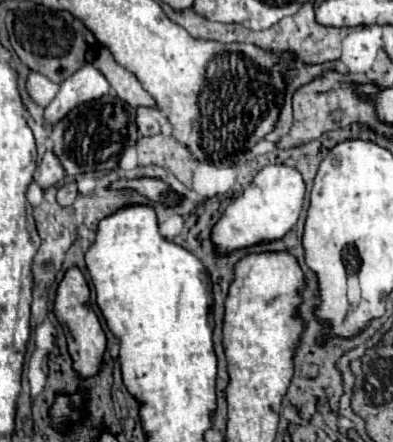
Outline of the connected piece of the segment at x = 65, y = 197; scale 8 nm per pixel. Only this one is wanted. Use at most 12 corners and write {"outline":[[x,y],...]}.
{"outline":[[76,184],[62,186],[58,190],[60,206],[70,206],[76,196]]}

